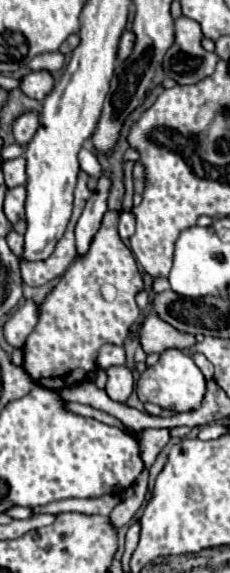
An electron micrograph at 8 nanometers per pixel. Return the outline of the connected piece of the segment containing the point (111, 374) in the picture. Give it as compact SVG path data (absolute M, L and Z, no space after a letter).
M117 365L117 367L107 369L105 391L113 401L125 403L133 391L133 387L135 387L135 381L133 381L133 375L127 365Z

